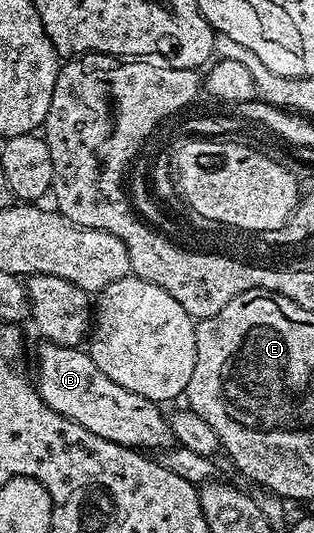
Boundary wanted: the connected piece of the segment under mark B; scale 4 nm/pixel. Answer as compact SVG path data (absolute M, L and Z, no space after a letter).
M47 341L41 342L41 344L41 347L36 351L36 375L34 371L34 382L36 384L36 392L42 397L42 401L46 401L46 405L50 405L50 409L62 413L62 417L66 417L86 429L90 429L90 433L98 433L98 437L106 437L106 441L114 441L123 447L143 449L145 452L155 453L165 447L173 446L174 440L172 438L172 425L169 416L167 414L163 415L160 412L163 410L157 404L150 402L149 399L142 397L138 393L130 393L130 389L122 389L122 385L117 385L114 381L110 381L110 377L106 377L106 373L102 373L102 369L98 369L98 365L94 365L94 361L88 356L87 350L80 347L60 347L57 343Z

